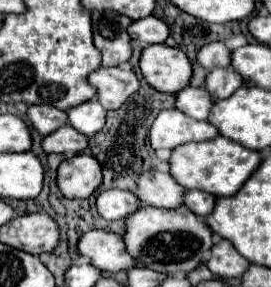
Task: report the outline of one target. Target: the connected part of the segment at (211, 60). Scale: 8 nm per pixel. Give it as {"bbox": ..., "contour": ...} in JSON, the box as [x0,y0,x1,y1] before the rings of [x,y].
{"bbox":[197,41,231,71],"contour":[[[215,41],[201,47],[201,51],[197,53],[197,61],[209,71],[215,67],[227,67],[231,65],[231,51],[225,47],[225,43]]]}

